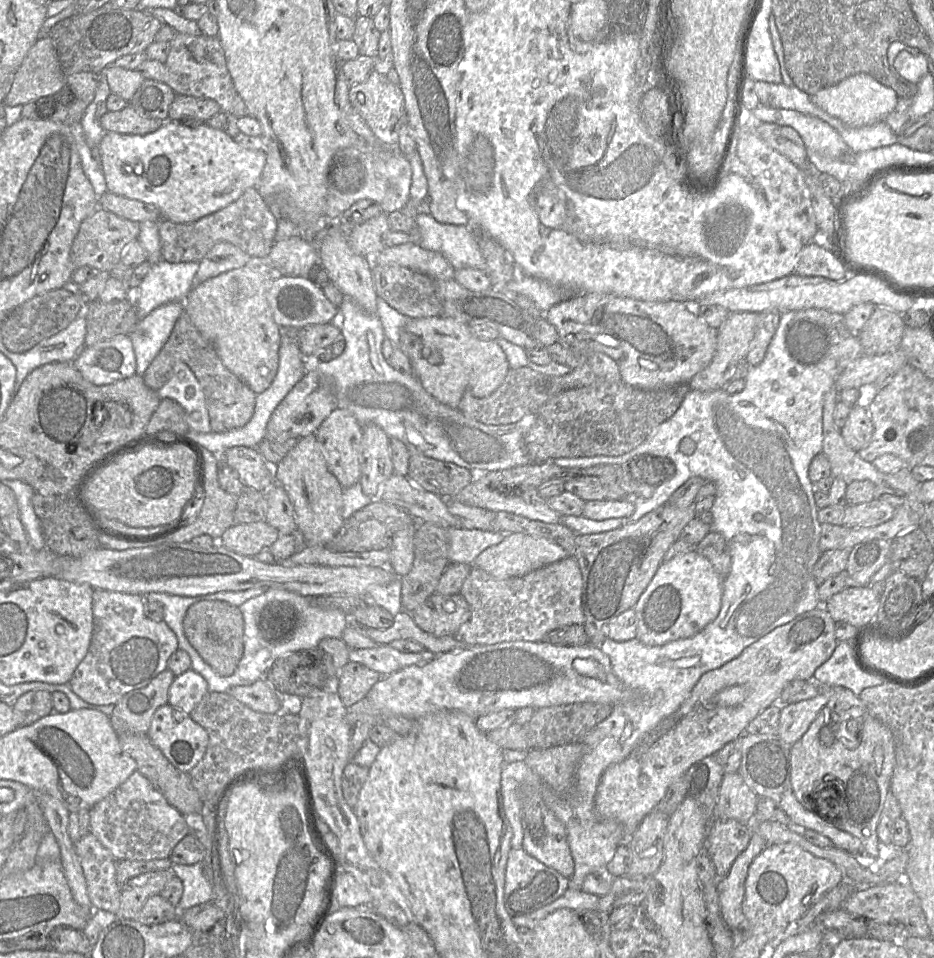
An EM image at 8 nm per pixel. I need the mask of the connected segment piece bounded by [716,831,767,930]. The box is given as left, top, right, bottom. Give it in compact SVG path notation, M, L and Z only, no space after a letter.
M752 831L748 846L736 858L728 875L716 883L720 913L730 930L742 930L745 924L743 900L748 869L766 846L765 839Z

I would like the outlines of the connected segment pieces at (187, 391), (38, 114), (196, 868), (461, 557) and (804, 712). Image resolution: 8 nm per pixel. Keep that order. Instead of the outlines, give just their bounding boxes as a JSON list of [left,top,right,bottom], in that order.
[[157,362,212,433],[22,87,87,126],[171,863,213,913],[448,528,506,565],[778,688,828,747]]

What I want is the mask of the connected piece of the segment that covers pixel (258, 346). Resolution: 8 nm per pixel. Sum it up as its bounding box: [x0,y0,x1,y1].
[183,257,281,395]

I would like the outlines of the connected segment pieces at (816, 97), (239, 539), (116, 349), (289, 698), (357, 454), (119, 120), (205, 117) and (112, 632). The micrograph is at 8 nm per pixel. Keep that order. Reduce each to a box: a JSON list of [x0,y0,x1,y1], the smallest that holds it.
[[811,73,897,127],[218,520,278,557],[73,335,136,385],[228,679,302,714],[315,409,362,488],[101,106,164,135],[169,95,221,125],[69,589,178,704]]

